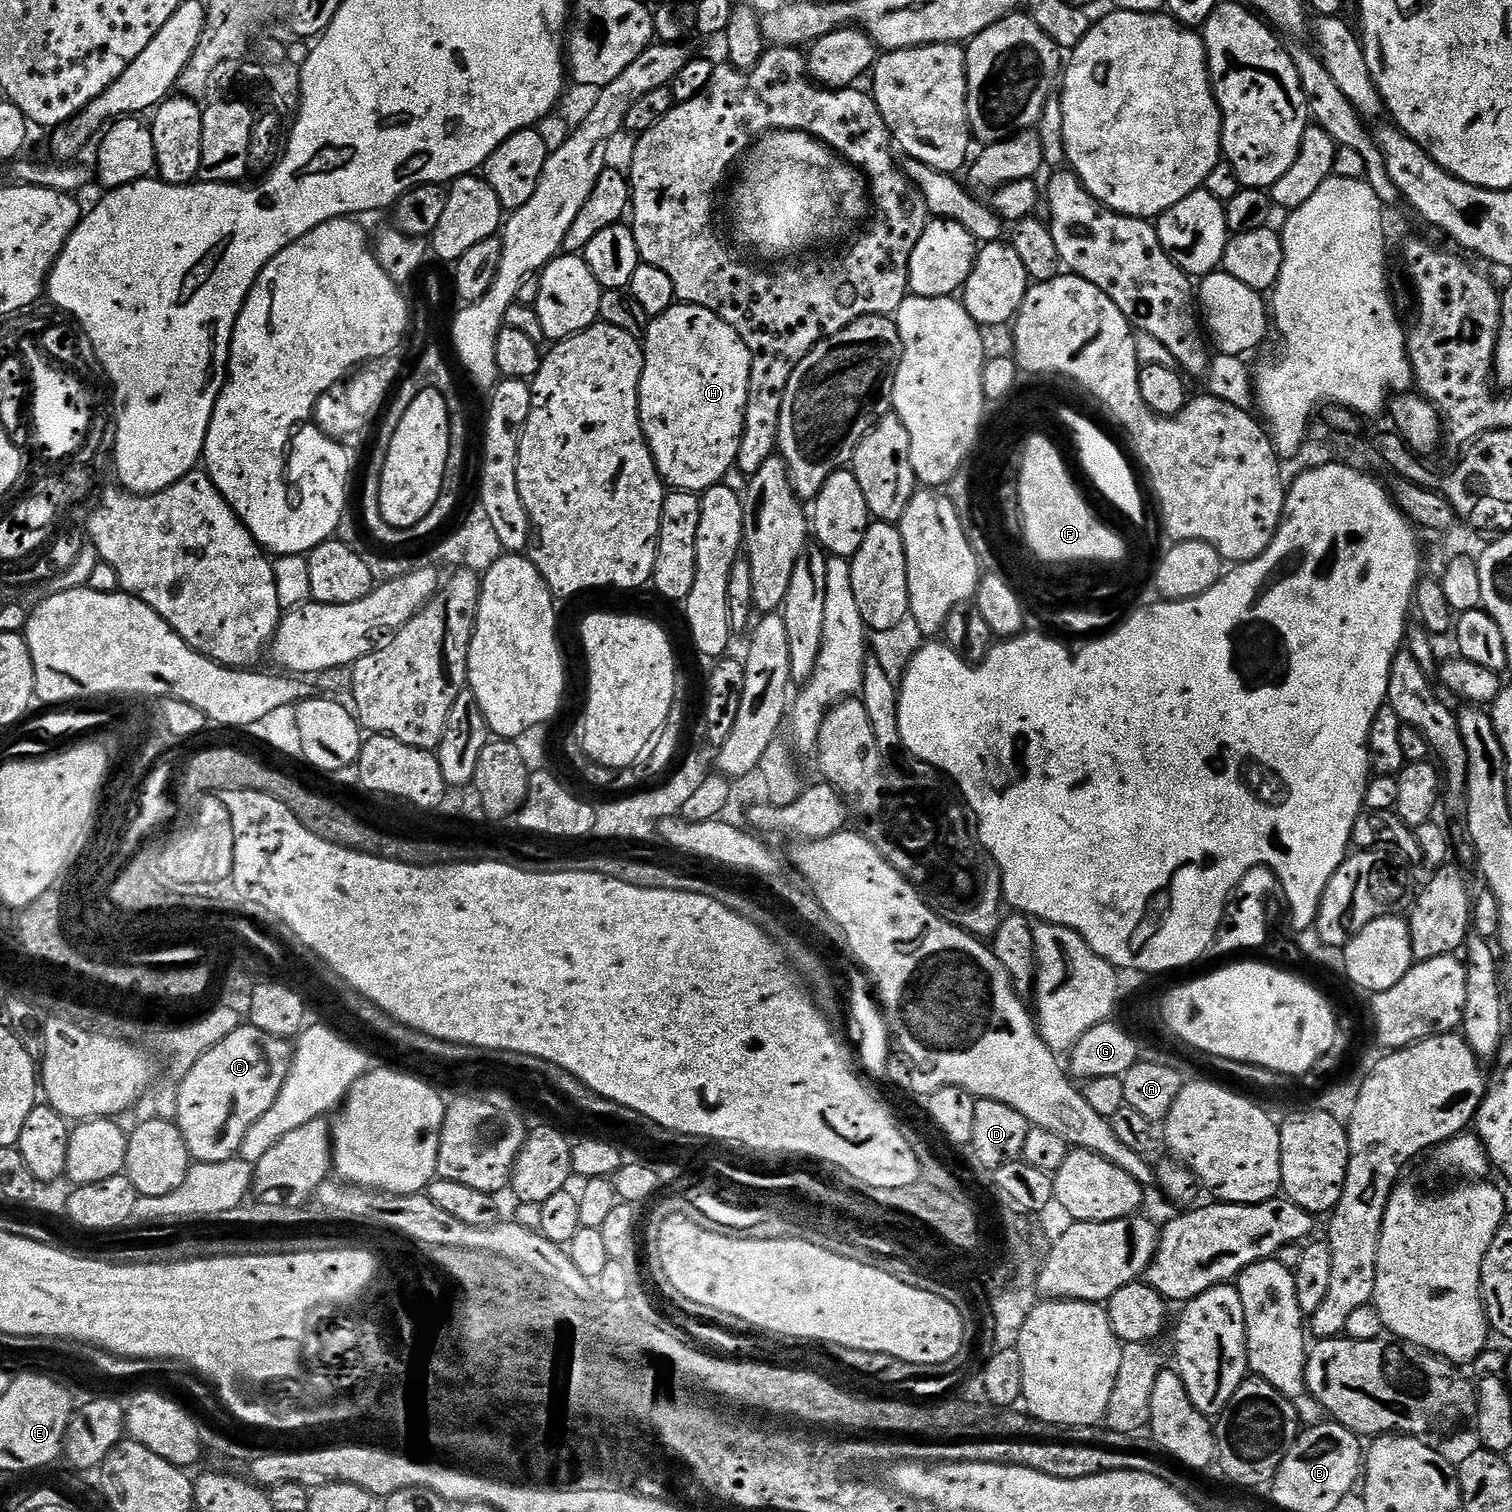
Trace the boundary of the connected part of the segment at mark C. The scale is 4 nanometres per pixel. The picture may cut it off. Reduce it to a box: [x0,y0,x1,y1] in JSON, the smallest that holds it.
[175,1023,293,1162]

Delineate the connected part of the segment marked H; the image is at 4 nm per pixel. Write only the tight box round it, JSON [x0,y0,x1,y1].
[640,302,752,494]

